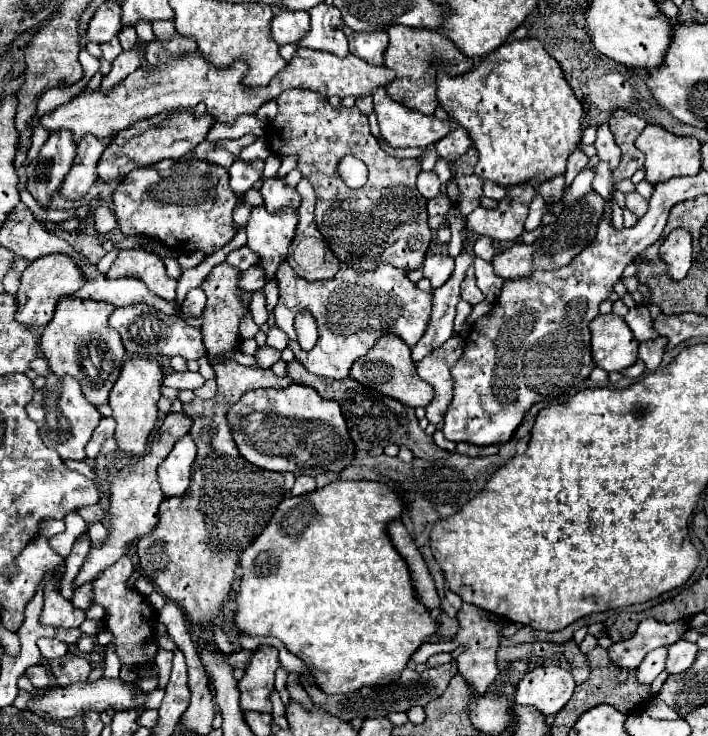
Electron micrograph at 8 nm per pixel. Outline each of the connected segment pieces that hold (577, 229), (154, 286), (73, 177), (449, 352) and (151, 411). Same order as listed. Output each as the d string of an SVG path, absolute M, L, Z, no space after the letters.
M588 192L586 196L566 204L562 212L558 214L558 220L554 224L548 224L542 228L542 236L534 244L514 244L506 252L498 254L492 260L492 266L498 276L506 278L522 278L530 276L534 270L556 270L572 262L586 246L592 244L598 232L598 222L602 218L606 200L598 192Z
M122 250L118 254L118 258L112 262L108 274L108 278L138 278L142 280L156 296L164 298L164 300L174 300L176 298L176 280L172 280L166 274L164 262L160 256L156 256L154 252L146 252L146 250Z
M86 134L76 148L76 160L70 168L70 172L66 174L60 192L64 194L66 200L74 202L84 198L84 194L88 192L88 188L98 180L96 174L96 164L104 152L104 148L110 144L108 138L98 140L92 134Z
M454 334L440 348L436 348L428 356L424 356L420 362L416 362L418 376L422 380L430 382L436 390L434 400L430 402L430 406L426 406L426 418L432 424L442 422L442 418L444 418L450 402L452 402L454 380L450 376L450 370L456 364L456 360L462 356L462 348L464 348L464 338Z
M134 358L128 360L120 372L120 378L116 380L114 388L110 390L110 406L114 410L114 420L116 420L116 430L114 438L118 444L120 452L132 454L132 456L142 456L146 440L158 420L158 408L156 402L160 400L160 386L162 386L162 368L156 360L146 360L146 358Z

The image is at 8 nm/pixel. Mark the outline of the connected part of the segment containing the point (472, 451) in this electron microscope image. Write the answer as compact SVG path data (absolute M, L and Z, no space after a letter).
M460 442L456 452L464 454L464 456L488 456L488 454L494 454L498 452L498 446L474 446L474 444L466 444L466 442Z

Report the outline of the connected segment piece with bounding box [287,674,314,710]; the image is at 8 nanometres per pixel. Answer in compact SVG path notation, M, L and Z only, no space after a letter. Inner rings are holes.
M290 674L290 682L287 682L287 689L290 698L292 698L294 702L298 702L304 710L312 710L312 708L314 708L314 706L312 706L312 700L308 698L308 693L302 685L296 682L296 676L294 676L294 674Z

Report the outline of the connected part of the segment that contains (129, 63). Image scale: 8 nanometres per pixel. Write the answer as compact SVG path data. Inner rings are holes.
M122 52L114 62L112 62L112 70L102 78L100 84L100 92L110 92L116 84L120 84L128 74L132 74L136 68L140 66L138 60L138 52Z

